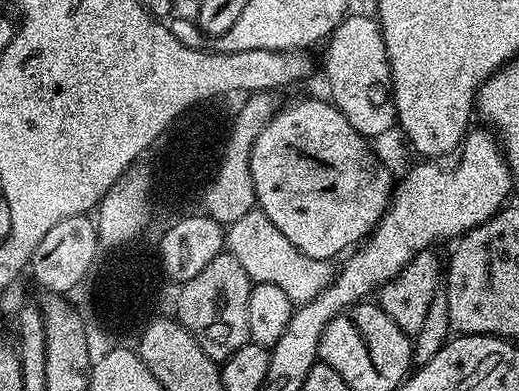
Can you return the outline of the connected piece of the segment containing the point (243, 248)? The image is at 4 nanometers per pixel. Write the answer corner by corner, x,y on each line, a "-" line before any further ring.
257,208
240,216
240,220
229,223
224,234
224,246
229,254
240,260
240,268
244,268
251,283
276,284
276,288
281,288
295,307
316,300
336,273
327,259
313,258
300,252
300,248
296,248
296,244
292,244
292,240
288,240
272,220
268,220
266,213

